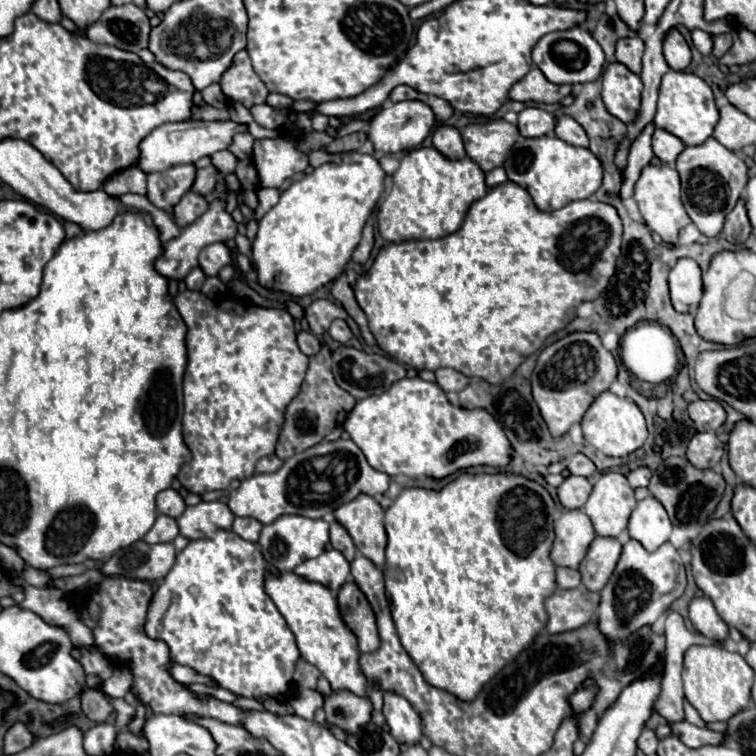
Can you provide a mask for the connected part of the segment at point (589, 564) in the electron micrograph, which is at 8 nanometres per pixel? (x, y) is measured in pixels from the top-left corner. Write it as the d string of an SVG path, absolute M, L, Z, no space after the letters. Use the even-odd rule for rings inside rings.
M597 536L589 546L587 556L579 564L583 586L591 592L601 592L615 570L619 554L621 554L619 540Z

